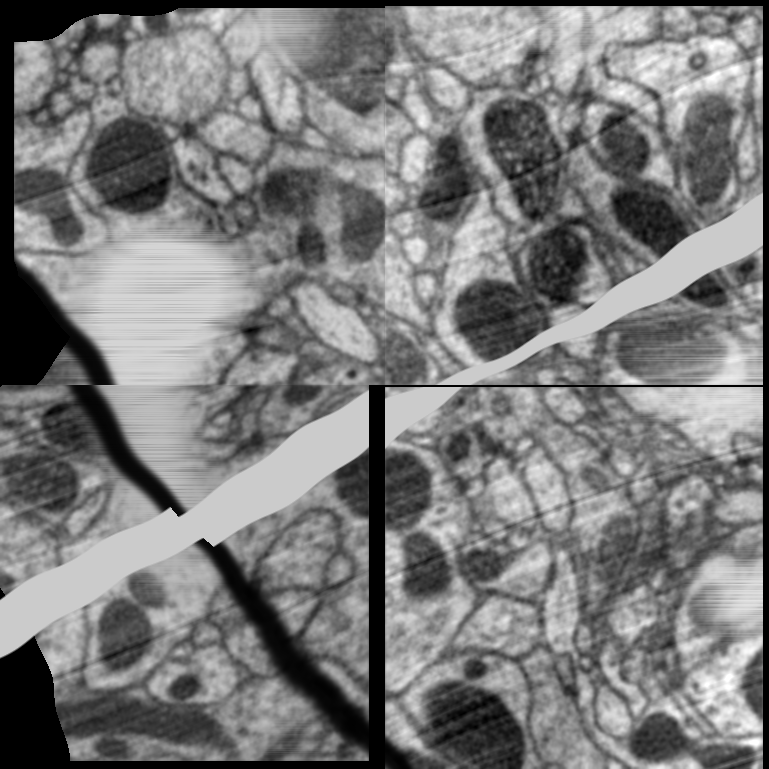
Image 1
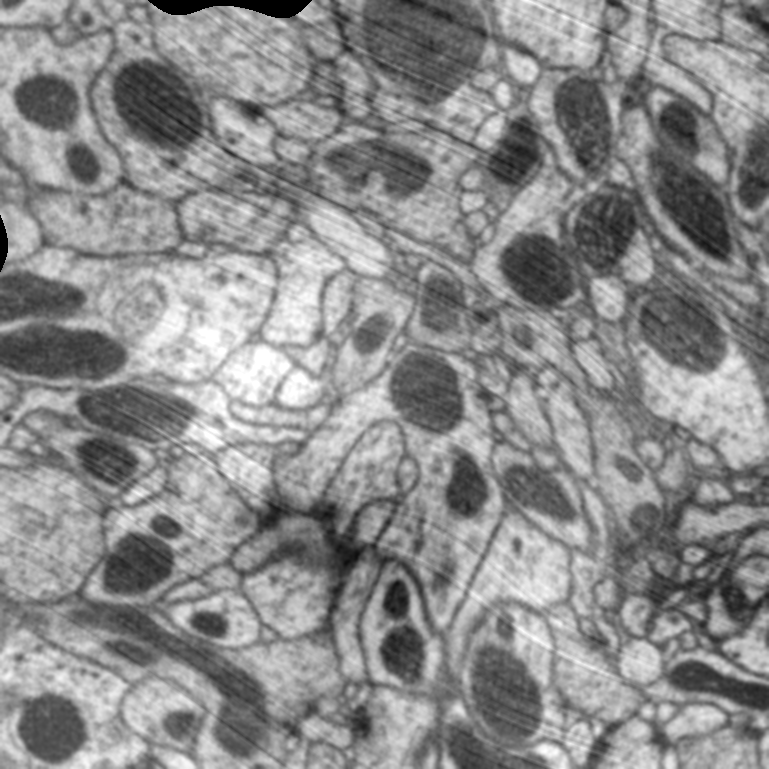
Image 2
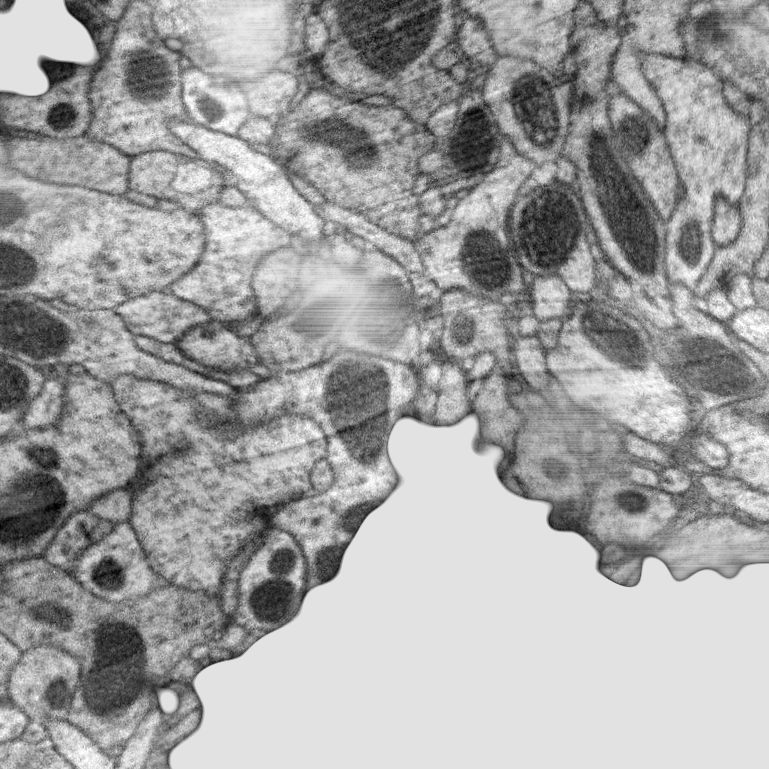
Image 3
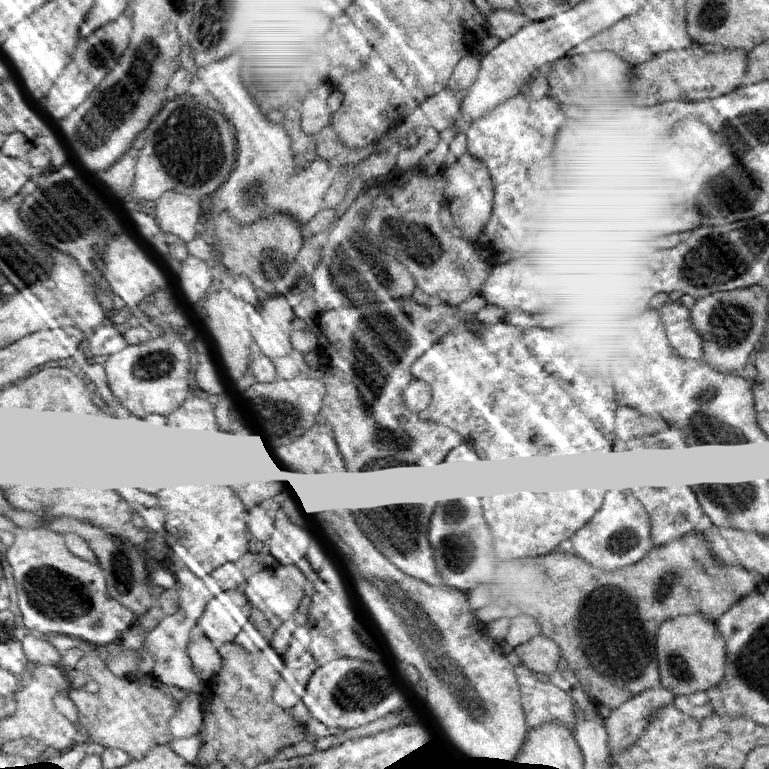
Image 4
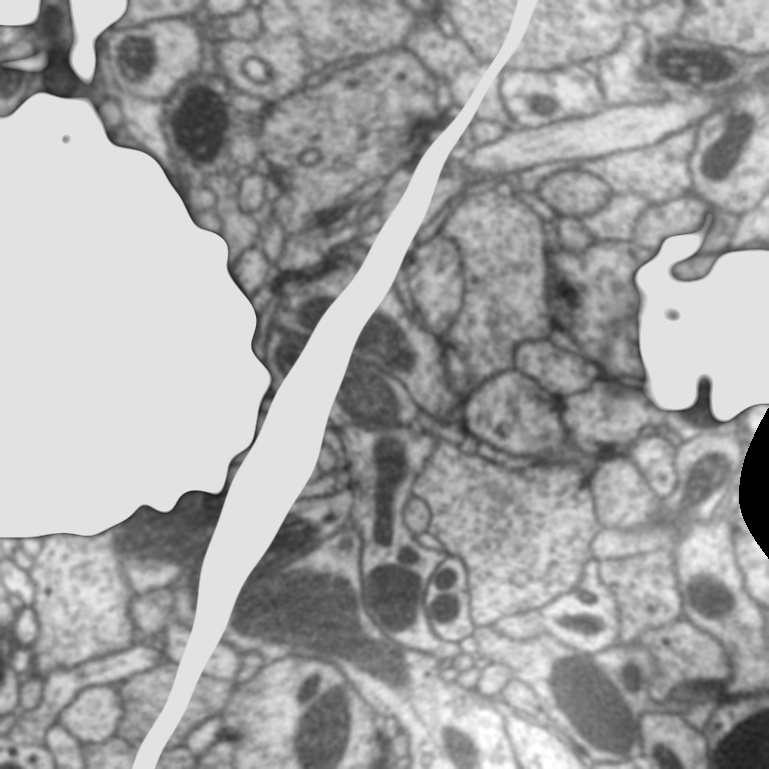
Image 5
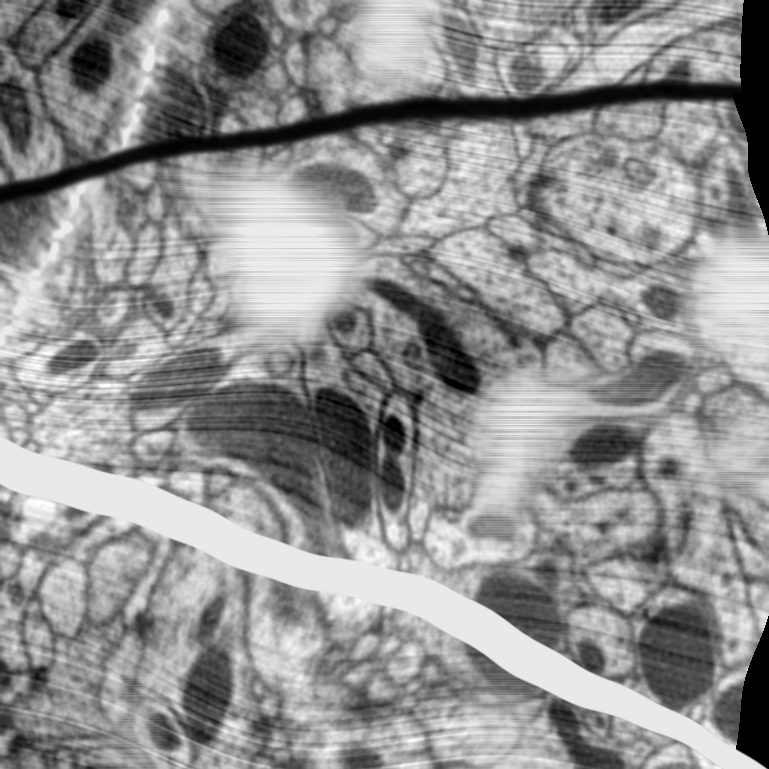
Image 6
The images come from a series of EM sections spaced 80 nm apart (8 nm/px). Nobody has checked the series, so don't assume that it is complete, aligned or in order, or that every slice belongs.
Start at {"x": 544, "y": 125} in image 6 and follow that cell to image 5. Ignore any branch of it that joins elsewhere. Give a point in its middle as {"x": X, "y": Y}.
{"x": 616, "y": 223}

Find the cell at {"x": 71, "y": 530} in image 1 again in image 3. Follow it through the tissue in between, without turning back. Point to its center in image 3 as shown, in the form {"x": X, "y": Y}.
{"x": 43, "y": 411}

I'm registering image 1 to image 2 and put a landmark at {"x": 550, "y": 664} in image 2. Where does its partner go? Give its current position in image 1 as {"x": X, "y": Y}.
{"x": 531, "y": 711}

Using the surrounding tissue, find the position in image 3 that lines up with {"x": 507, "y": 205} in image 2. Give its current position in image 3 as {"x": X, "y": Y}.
{"x": 459, "y": 192}

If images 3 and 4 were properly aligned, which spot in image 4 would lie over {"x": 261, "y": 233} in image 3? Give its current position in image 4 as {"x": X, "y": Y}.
{"x": 493, "y": 143}

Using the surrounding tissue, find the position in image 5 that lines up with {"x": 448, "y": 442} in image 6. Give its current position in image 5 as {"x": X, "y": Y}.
{"x": 512, "y": 568}

